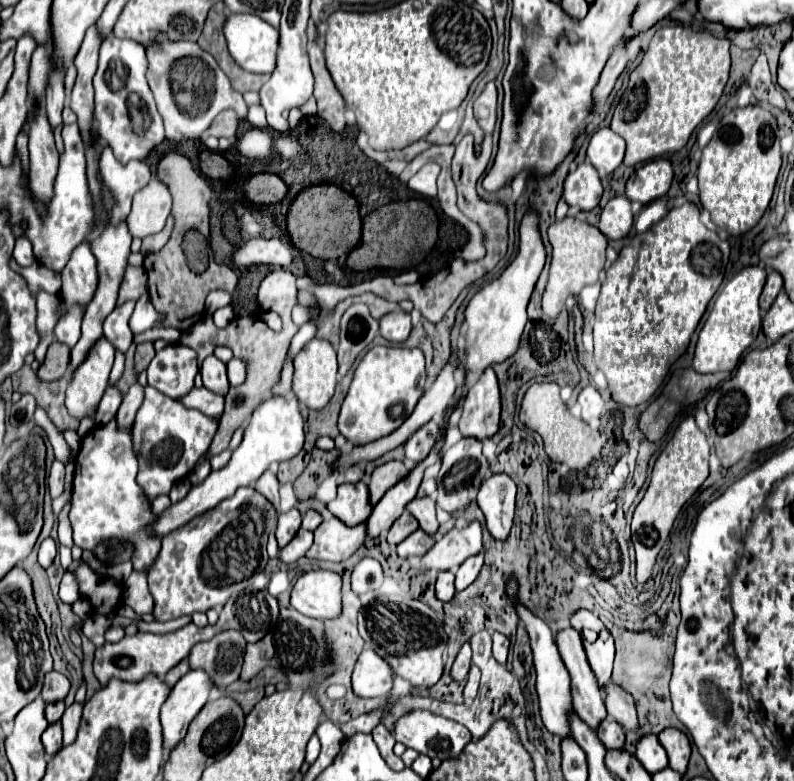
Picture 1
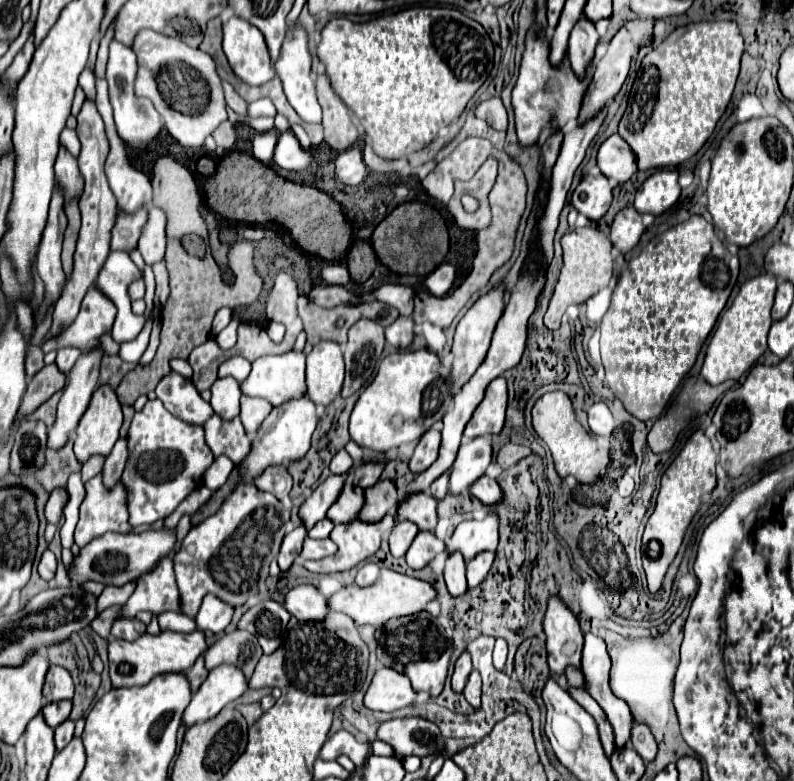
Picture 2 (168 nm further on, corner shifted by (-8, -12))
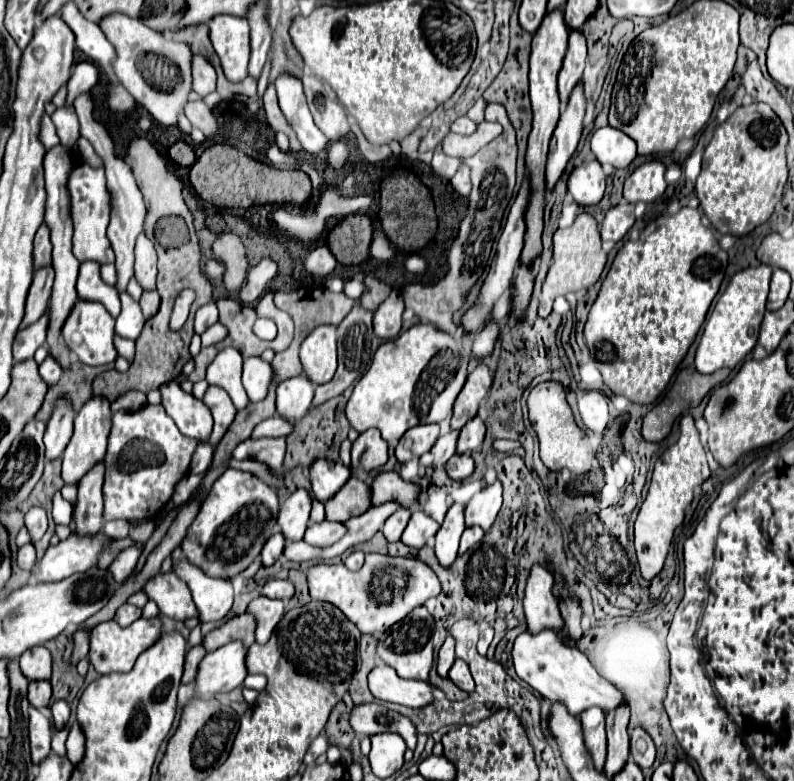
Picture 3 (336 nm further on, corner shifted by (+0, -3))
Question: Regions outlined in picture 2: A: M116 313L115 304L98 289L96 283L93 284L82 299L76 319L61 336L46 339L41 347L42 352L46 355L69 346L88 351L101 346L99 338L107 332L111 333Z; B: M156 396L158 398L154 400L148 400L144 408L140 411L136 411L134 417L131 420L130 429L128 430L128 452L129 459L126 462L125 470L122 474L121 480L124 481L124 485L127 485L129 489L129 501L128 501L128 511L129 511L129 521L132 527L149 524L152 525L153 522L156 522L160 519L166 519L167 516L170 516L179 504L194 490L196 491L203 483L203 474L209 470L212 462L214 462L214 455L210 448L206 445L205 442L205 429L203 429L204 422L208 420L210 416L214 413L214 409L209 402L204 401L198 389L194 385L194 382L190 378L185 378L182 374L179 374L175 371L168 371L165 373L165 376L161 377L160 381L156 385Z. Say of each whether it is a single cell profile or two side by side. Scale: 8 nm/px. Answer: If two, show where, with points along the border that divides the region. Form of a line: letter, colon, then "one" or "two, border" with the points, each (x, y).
A: one
B: two, border (158, 397), (172, 414), (202, 427)

